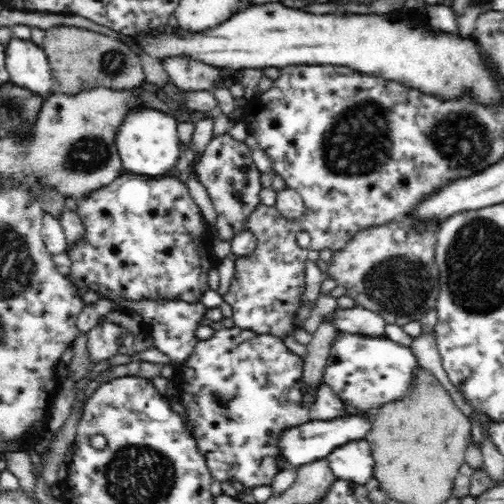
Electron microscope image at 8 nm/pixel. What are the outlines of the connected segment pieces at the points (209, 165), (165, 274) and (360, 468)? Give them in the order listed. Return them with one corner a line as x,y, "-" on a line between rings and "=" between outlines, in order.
229,133
215,136
208,143
201,154
200,162
197,162
197,175
207,188
217,212
217,234
226,242
230,242
238,232
244,230
246,218
254,208
261,206
260,184
261,170
256,167
256,159
249,152
248,145
244,141
238,141
=
126,174
114,179
108,186
97,188
96,191
90,192
87,196
82,196
76,201
76,214
80,217
82,225
84,225
84,236
76,242
76,244
68,244
66,254
70,257
70,283
74,284
74,295
83,300
83,294
86,291
94,291
100,295
106,295
108,299
114,299
116,305
122,297
130,299
131,301
138,301
142,299
152,300
183,300
186,303
197,303
200,301
204,292
209,288
208,272
211,268
216,268
220,264
220,258
211,252
210,236
207,232
207,225
202,214
201,208
196,204
196,201
190,196
187,184
182,182
176,175
166,175
151,177
148,175
136,176
136,174
=
366,440
349,441
337,446
325,459
336,479
370,485
374,460

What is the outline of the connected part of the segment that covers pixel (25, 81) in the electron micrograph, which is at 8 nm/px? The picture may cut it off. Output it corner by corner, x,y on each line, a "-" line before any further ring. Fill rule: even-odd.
12,36
5,48
5,67
12,83
35,94
44,95
53,88
53,74
47,54
31,39

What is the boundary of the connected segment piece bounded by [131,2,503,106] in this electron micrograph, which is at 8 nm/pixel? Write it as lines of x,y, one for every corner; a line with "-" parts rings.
271,2
264,4
252,4
247,9
242,8
240,10
240,14
236,14
232,16
230,20
226,20
226,22
222,22
219,26
214,28
210,28
206,31
186,31
186,30
168,30
166,32
140,32
140,34
131,38
133,40
133,47
138,52
138,54
150,55
150,57
154,57
154,59
160,61
160,64
170,57
180,57
180,59
194,59
200,62
203,62
207,65
212,65
216,68
232,68
234,70
242,70
242,69
264,69
272,68
272,66
276,66
276,68
284,68
284,66
288,67
291,65
298,64
306,64
306,65
332,65
332,66
346,66
352,68
354,71
358,71
364,74
370,74
372,76
382,76
388,80
396,80
398,83
402,83
410,88
416,88
425,92
426,94
441,94
445,96
448,100
450,98
458,98
458,96
467,96
470,100
477,100
482,104
487,104
488,106
492,106
492,104
498,104
500,100
503,100
502,94
500,94
500,90
496,87
496,83
494,80
490,78
490,74
484,70
484,63
480,62
480,53
478,53
478,46
474,46
474,40
460,40
460,38
456,38
456,36
452,36
452,34
436,34
436,36
432,36
430,32
422,32
422,28
420,26
416,26
416,28
410,28
408,26
408,22
400,22
400,20
396,20
396,22
392,22
392,16
376,16
376,14
370,14
370,16
360,16
360,14
350,14
348,18
346,16
334,16
334,14
322,14
322,16
312,16
312,14
306,14
306,12
302,12
302,9
296,10
296,8
286,7
282,5
282,3

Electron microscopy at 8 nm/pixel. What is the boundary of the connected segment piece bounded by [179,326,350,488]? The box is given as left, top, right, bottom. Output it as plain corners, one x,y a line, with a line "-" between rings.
236,326
215,330
212,336
198,341
188,359
179,365
184,378
180,388
181,403
186,406
190,424
194,426
194,439
211,471
211,476
224,482
238,480
244,487
268,486
274,477
288,468
286,459
278,447
279,437
288,427
311,422
311,420
334,420
350,415
342,400
327,386
320,383
316,390
314,406
303,406
303,395
307,388
302,383
303,357
292,353
281,337
270,333
258,333

